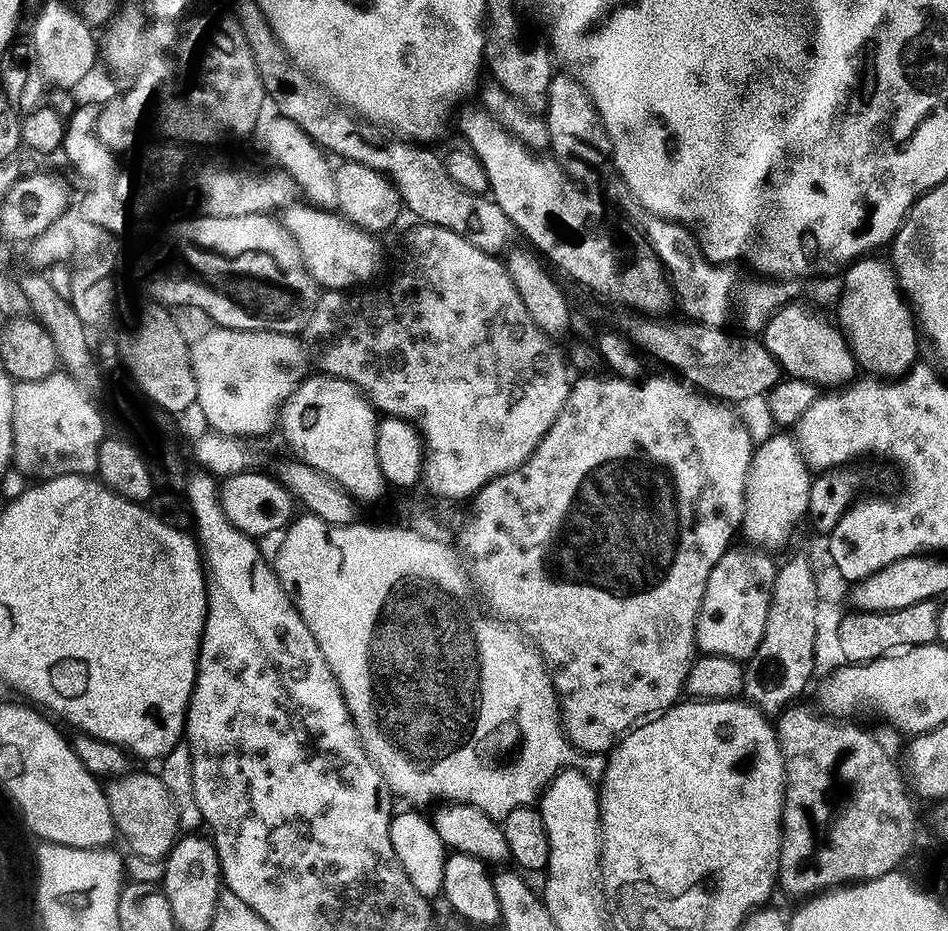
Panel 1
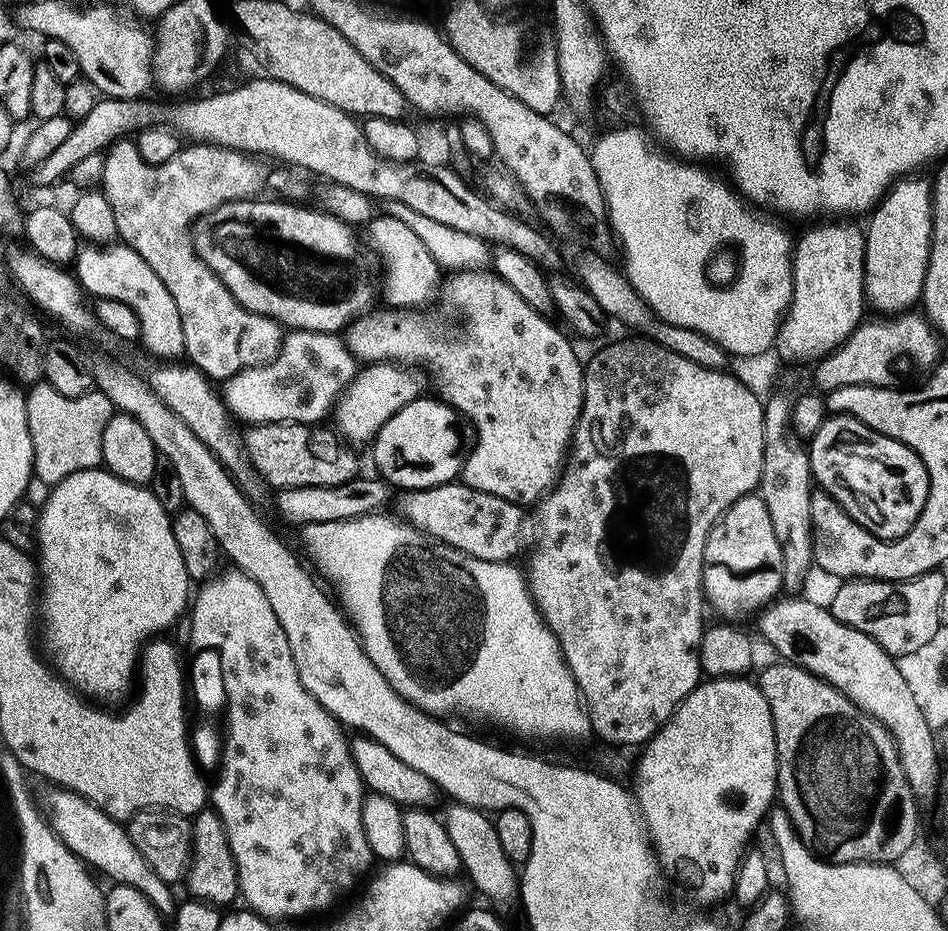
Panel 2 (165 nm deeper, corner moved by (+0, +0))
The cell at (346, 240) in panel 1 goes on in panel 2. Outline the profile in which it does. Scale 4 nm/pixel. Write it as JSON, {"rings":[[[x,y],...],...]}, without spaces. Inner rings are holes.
{"rings":[[[376,214],[366,224],[366,230],[368,230],[367,247],[375,255],[377,252],[388,267],[388,281],[385,282],[384,288],[388,291],[386,302],[389,307],[410,310],[421,307],[424,305],[422,303],[437,295],[442,282],[442,268],[409,226],[398,222],[397,218]]]}

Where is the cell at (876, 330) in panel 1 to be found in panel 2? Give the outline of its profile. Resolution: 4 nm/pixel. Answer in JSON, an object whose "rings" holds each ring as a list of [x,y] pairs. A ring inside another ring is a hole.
{"rings":[[[901,178],[884,193],[883,200],[871,209],[870,217],[872,221],[866,225],[865,235],[865,276],[864,276],[864,294],[869,305],[872,304],[877,308],[877,313],[880,314],[899,314],[901,312],[909,311],[913,307],[912,304],[921,299],[924,295],[924,279],[926,278],[926,270],[928,269],[928,255],[930,254],[930,246],[932,245],[932,185],[926,179],[924,180],[912,180],[916,178]]]}

